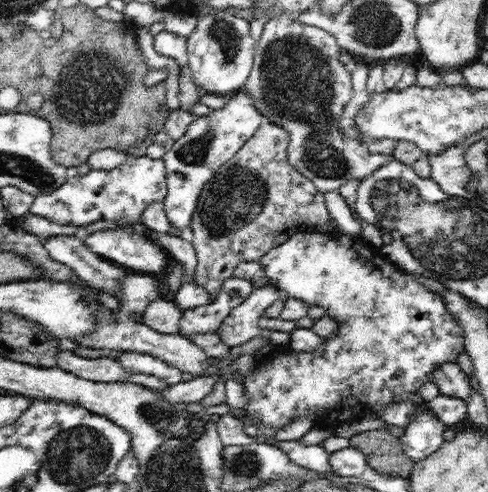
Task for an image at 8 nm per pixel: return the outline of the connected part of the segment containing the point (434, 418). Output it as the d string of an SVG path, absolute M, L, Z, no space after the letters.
M416 402L411 406L409 419L403 425L404 434L399 439L406 454L418 462L440 448L448 426L434 413L430 402Z

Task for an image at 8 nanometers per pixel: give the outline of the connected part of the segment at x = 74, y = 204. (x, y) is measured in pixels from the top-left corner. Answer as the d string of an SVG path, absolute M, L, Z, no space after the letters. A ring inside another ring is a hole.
M128 155L124 164L112 170L91 168L87 174L76 175L49 193L35 196L28 212L45 218L56 226L82 226L96 221L111 221L120 216L140 219L151 200L164 199L167 193L166 169L163 159L150 160Z

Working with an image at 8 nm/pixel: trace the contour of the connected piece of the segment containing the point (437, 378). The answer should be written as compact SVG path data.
M446 361L429 370L429 381L436 384L440 395L462 397L468 394L470 383L468 375L457 362Z

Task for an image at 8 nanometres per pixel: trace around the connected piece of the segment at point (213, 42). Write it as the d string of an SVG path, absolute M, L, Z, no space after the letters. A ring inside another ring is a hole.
M226 11L198 14L197 18L194 30L187 37L186 67L190 70L193 84L203 93L234 95L242 90L253 70L256 43L250 22Z

